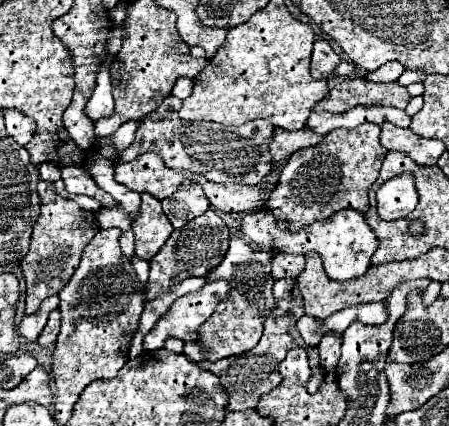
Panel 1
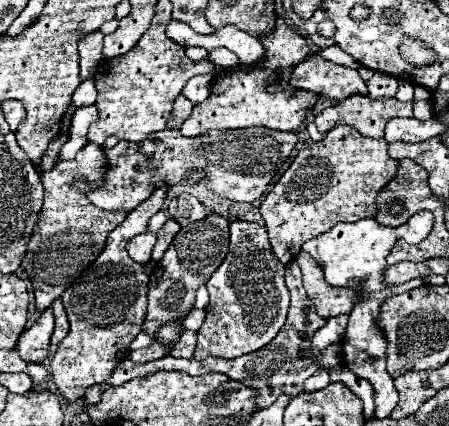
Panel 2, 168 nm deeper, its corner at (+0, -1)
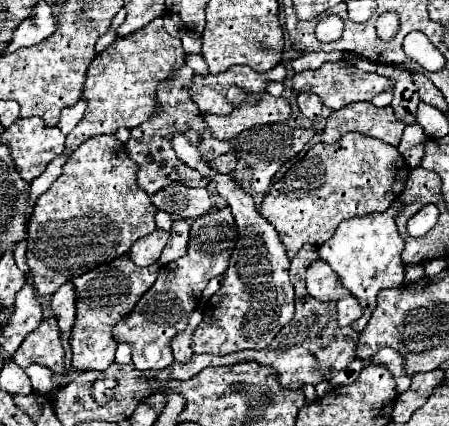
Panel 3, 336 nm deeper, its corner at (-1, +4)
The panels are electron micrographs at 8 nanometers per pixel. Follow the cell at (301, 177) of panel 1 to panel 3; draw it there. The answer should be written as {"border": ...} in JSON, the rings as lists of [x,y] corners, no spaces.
{"border":[[[347,132],[343,134],[343,140],[335,144],[319,142],[313,148],[309,148],[307,154],[291,170],[287,170],[283,178],[279,178],[273,184],[259,212],[273,224],[273,228],[279,234],[279,240],[287,248],[287,256],[293,258],[303,244],[319,246],[325,240],[329,240],[335,234],[335,228],[339,226],[341,220],[367,216],[373,212],[385,212],[403,192],[407,176],[409,176],[409,166],[405,164],[403,156],[397,152],[395,146],[383,140],[365,138],[365,134],[359,132]]]}

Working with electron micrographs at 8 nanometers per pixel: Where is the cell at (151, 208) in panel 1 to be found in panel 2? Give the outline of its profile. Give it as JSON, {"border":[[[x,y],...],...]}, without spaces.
{"border":[[[166,221],[166,225],[158,231],[158,241],[154,245],[154,251],[152,251],[152,261],[158,263],[164,255],[164,251],[170,247],[174,235],[180,231],[180,225],[176,221]]]}

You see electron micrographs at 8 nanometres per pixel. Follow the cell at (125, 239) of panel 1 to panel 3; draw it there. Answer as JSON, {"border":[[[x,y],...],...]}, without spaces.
{"border":[[[155,230],[153,234],[147,234],[143,238],[139,238],[131,250],[129,250],[129,258],[137,264],[137,266],[151,266],[157,262],[163,246],[167,244],[169,232],[165,230]]]}

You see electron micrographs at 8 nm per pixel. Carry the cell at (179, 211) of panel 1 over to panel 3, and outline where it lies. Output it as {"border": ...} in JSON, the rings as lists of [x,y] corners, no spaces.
{"border":[[[169,184],[151,196],[157,210],[165,210],[175,218],[197,218],[211,208],[211,198],[205,188],[187,188],[183,184]]]}

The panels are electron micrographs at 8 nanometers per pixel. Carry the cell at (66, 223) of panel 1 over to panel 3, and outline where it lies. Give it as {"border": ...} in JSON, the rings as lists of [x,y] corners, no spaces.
{"border":[[[115,136],[89,138],[71,154],[69,162],[63,166],[61,176],[49,186],[45,194],[37,198],[27,224],[27,266],[31,268],[39,296],[53,296],[65,282],[129,252],[137,238],[147,236],[157,228],[157,210],[149,196],[137,186],[135,172],[137,166],[129,160],[125,144],[117,142]]]}

